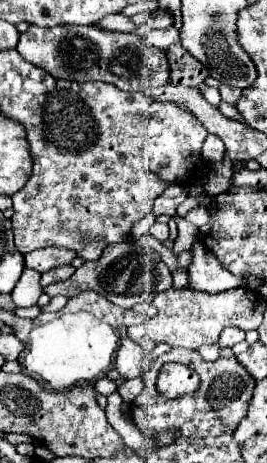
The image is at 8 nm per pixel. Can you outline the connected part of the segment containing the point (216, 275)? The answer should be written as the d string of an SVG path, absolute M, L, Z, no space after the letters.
M201 241L193 243L191 253L195 257L193 263L189 265L191 289L217 293L217 291L227 291L231 287L245 287L245 283L239 277L235 277L233 273L229 273L229 269L217 263L215 255L209 249L205 249Z

